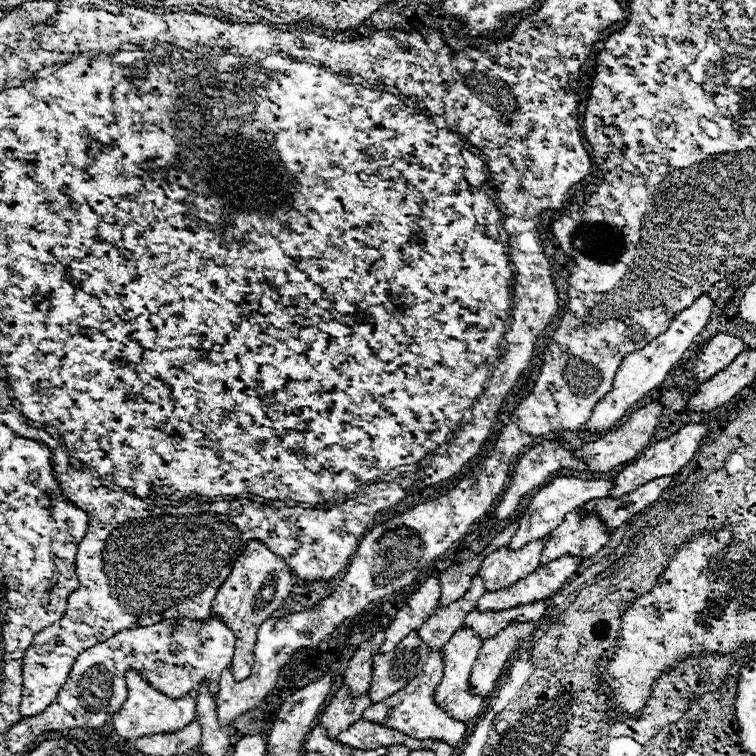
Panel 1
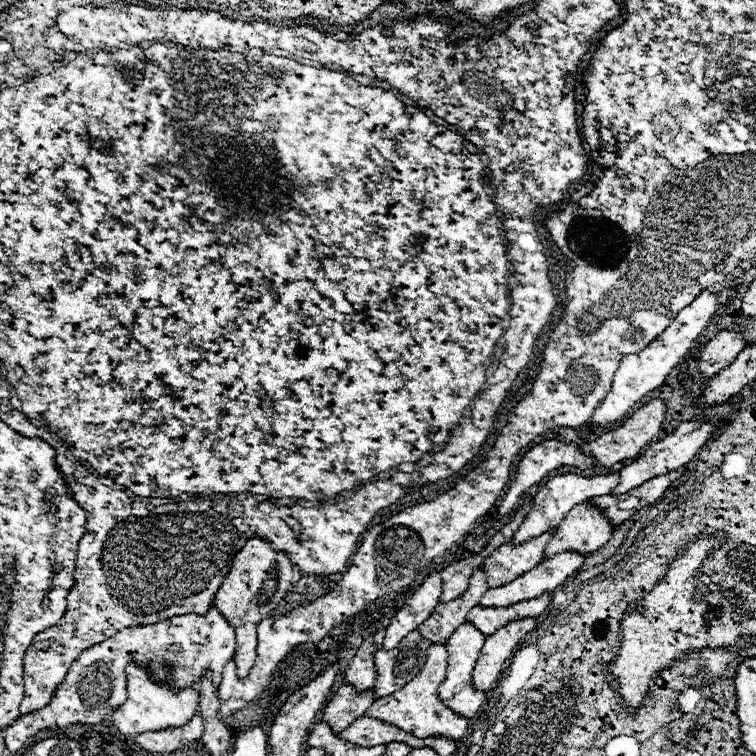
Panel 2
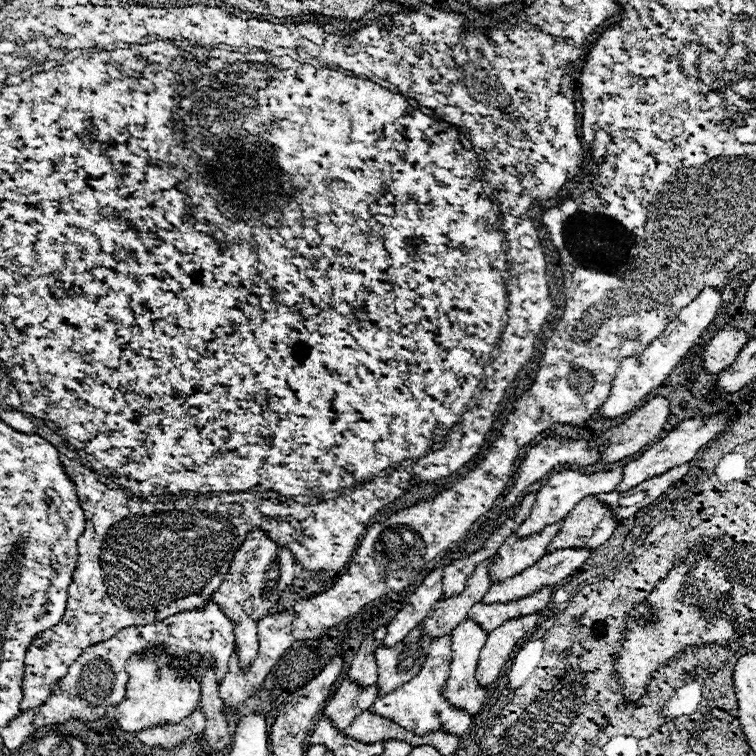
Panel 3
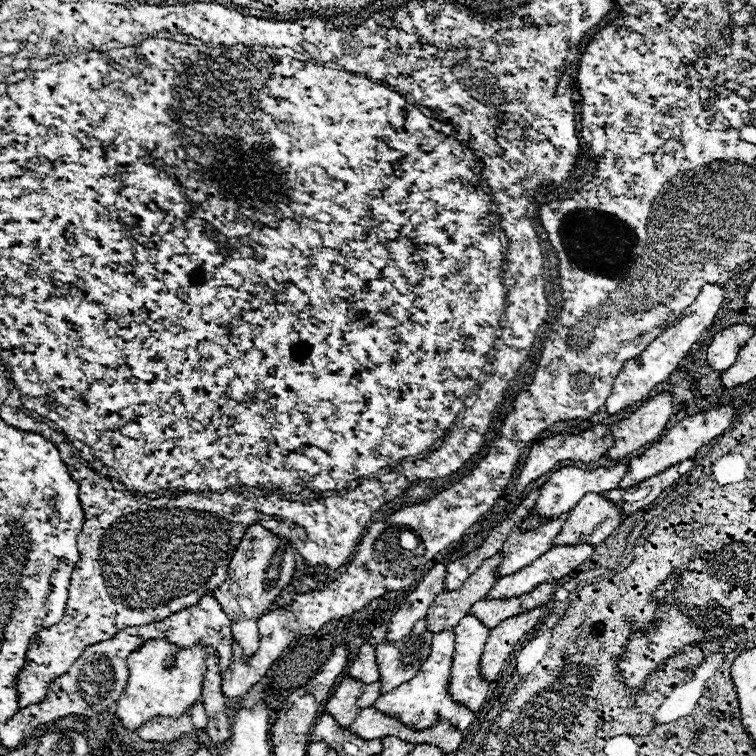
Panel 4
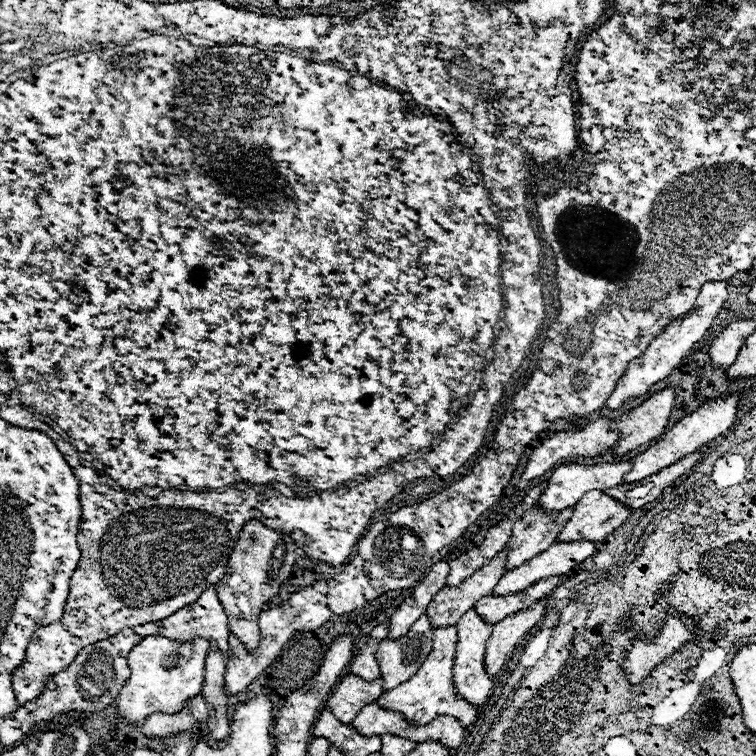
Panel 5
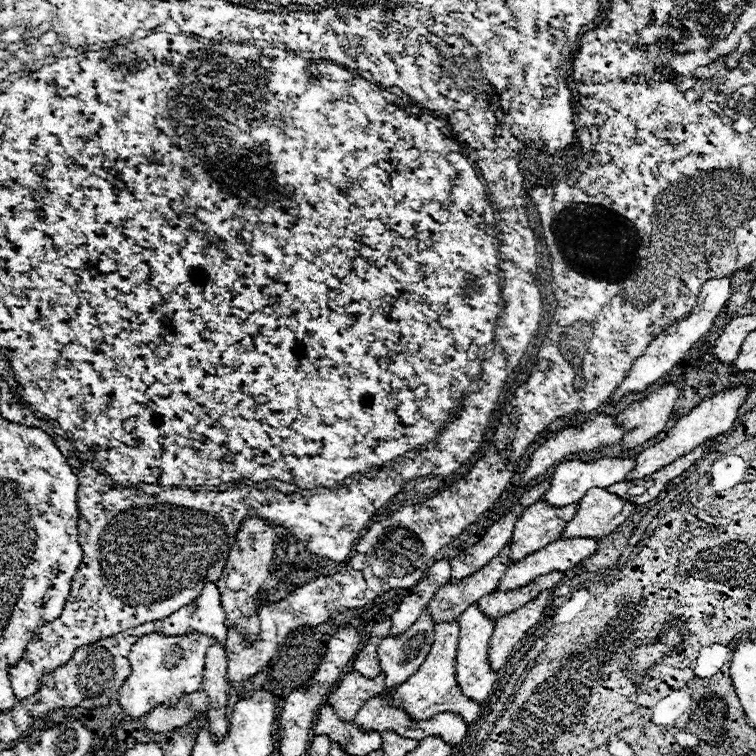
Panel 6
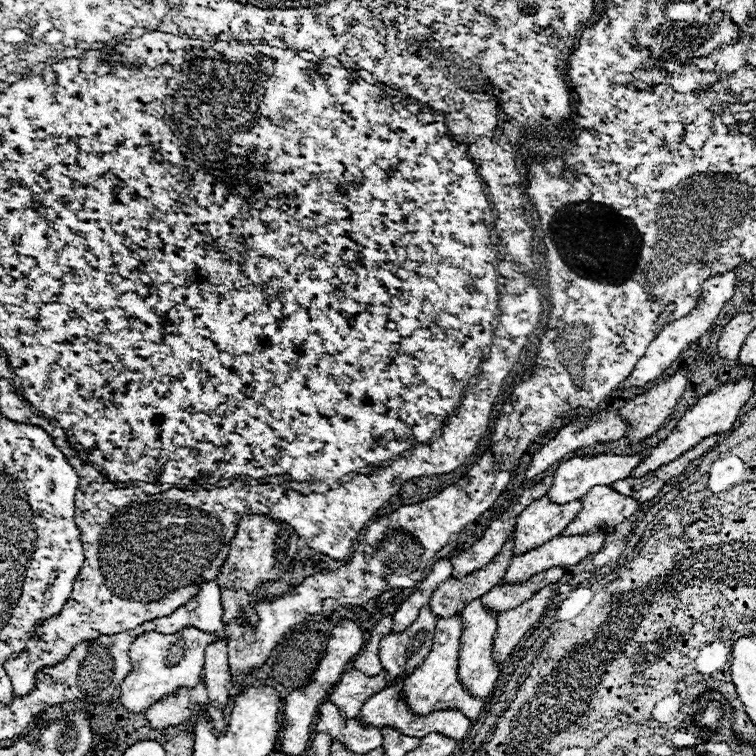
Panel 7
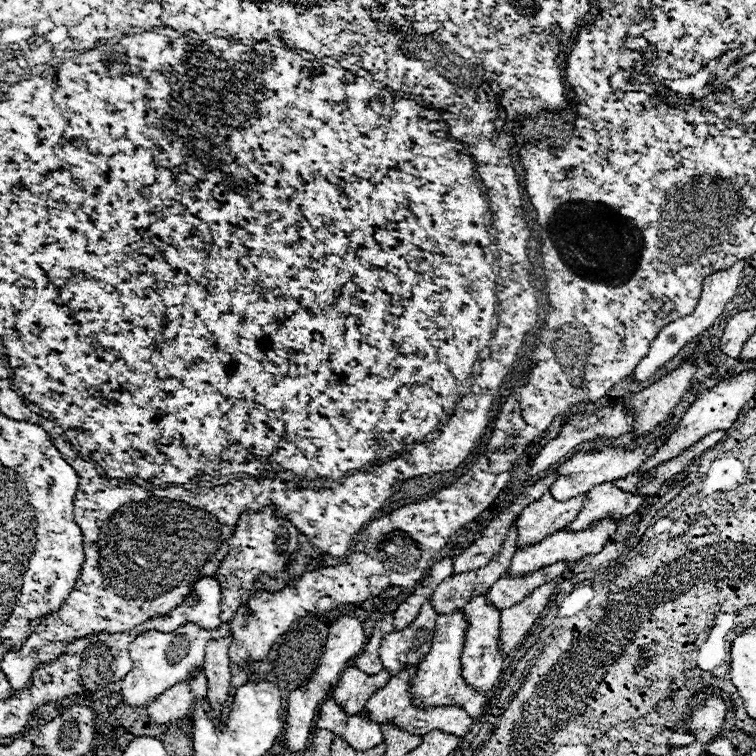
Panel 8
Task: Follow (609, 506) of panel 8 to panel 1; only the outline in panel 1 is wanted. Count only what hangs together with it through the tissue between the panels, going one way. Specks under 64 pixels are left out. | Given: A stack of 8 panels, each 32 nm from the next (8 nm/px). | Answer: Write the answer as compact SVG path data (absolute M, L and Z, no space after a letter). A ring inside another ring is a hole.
M576 508L566 516L566 520L550 534L546 548L542 550L540 564L546 564L562 554L572 554L588 558L596 554L610 540L606 524L598 520L598 514L588 514L582 508Z

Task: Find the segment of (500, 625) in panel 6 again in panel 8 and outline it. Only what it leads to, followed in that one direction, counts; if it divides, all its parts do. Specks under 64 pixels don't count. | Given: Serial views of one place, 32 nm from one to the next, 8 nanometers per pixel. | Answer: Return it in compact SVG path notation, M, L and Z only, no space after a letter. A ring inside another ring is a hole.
M558 576L558 580L552 580L550 584L542 584L542 588L536 588L534 592L530 592L530 596L526 596L526 600L516 604L514 608L502 610L502 614L500 614L500 640L502 640L500 648L504 654L508 654L512 648L516 648L522 642L522 638L526 636L526 632L536 624L536 620L548 606L550 596L554 594L554 588L558 586L560 580L562 580L562 576Z

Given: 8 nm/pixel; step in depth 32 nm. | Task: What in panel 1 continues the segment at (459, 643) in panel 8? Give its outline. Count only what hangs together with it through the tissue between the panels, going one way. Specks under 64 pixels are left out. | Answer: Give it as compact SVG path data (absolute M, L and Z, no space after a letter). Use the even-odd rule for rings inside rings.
M442 648L430 650L422 674L416 676L410 684L406 684L406 688L402 688L402 690L394 692L392 696L372 704L364 712L364 718L372 720L372 722L378 722L382 726L388 726L388 728L396 728L396 730L400 730L408 736L418 738L418 740L432 738L432 740L444 740L452 746L460 744L460 740L466 734L466 724L454 720L444 708L440 708L434 702L434 692L436 692L436 686L440 684L442 676L444 676L444 652L442 652Z

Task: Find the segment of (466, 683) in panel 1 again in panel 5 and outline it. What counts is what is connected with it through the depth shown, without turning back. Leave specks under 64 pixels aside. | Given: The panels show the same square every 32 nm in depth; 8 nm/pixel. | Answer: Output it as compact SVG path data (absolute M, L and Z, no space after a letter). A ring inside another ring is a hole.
M470 608L470 612L466 612L462 616L462 620L458 620L458 652L456 652L456 660L454 660L454 684L456 684L458 694L474 706L480 706L486 702L486 698L490 696L492 684L494 684L494 680L488 676L488 672L484 668L486 642L490 638L490 632L492 632L492 626L486 624L482 620L482 616L478 616L474 612L474 608Z

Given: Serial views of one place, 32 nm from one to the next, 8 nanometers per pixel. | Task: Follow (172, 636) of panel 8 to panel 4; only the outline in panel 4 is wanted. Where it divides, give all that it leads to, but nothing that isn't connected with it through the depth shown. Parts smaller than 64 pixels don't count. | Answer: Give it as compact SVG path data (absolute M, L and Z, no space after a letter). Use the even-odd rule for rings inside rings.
M150 638L140 648L136 648L128 656L130 678L116 702L116 716L122 720L126 728L140 728L152 716L172 716L178 718L184 714L194 700L198 700L202 692L204 678L204 660L206 648L196 644L194 648L178 650L174 644L162 638Z

